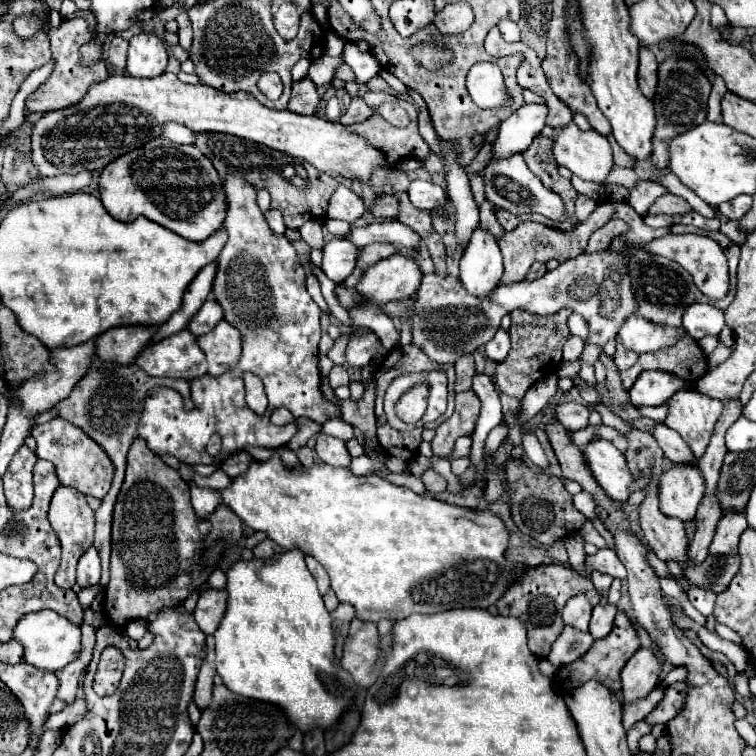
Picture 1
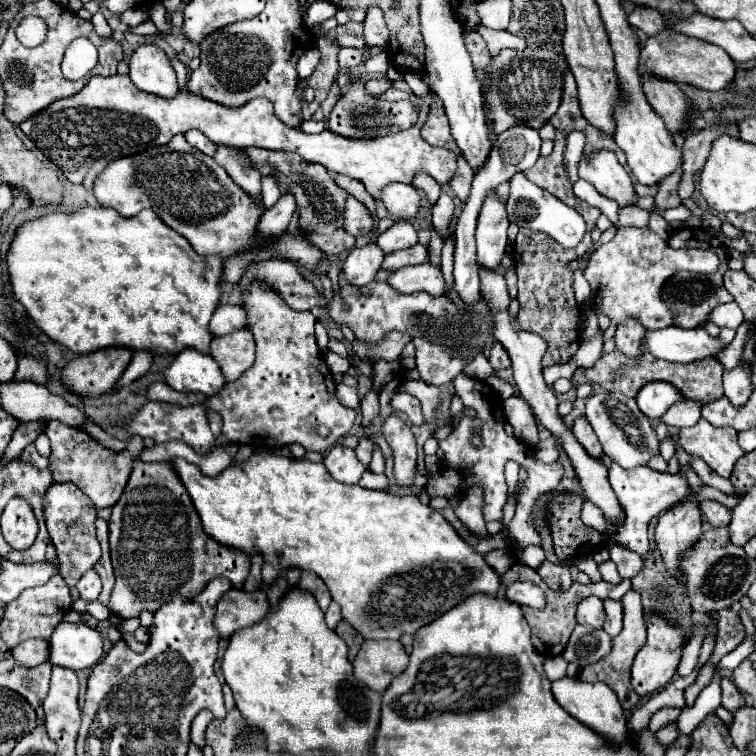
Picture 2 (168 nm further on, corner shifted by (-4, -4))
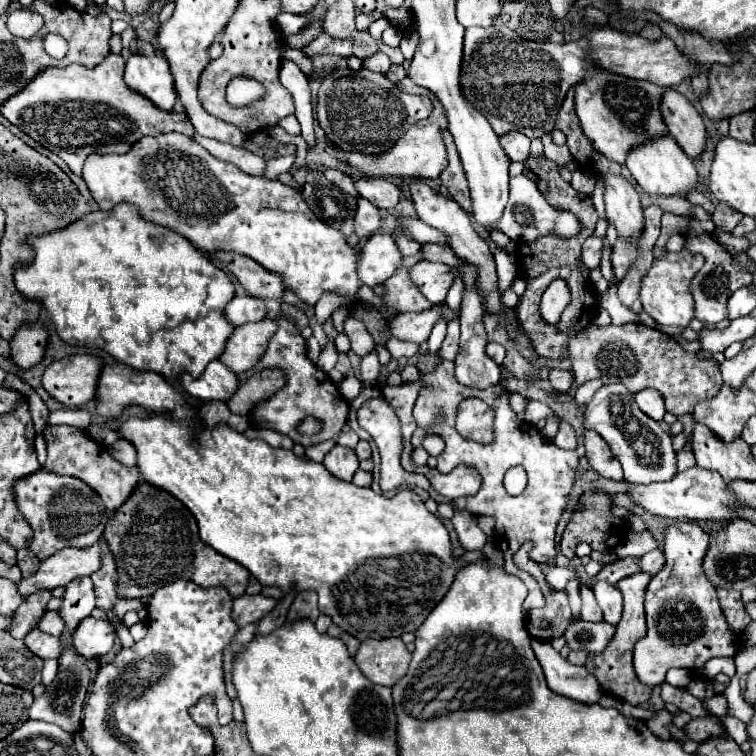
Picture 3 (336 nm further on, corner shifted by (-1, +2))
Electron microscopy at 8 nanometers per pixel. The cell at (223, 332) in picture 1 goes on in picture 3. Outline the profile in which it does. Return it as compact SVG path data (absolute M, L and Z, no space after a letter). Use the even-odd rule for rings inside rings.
M270 318L236 326L234 334L226 342L226 350L220 356L220 362L224 362L236 374L252 370L264 356L268 340L274 336L276 330L278 324L274 324L274 320Z

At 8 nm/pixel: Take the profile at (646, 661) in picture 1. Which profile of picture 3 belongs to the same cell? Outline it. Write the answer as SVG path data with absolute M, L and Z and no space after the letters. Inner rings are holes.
M674 524L664 534L666 566L652 576L646 590L648 634L636 642L634 670L640 682L658 686L670 668L702 672L704 664L716 656L734 656L740 638L734 634L718 604L716 588L702 570L710 536L696 524Z

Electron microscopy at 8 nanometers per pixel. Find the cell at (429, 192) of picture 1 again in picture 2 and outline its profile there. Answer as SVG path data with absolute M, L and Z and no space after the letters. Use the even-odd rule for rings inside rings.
M389 184L383 192L385 208L401 220L411 220L423 206L423 194L411 184Z

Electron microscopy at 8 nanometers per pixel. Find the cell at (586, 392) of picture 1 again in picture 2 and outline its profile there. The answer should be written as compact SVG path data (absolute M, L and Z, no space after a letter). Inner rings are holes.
M599 392L587 398L587 410L585 416L591 422L603 452L611 458L617 460L617 464L621 464L623 468L635 468L645 464L651 456L659 454L659 440L655 430L651 428L649 420L645 418L645 414L637 408L633 398L621 396L621 394L611 394L611 392Z

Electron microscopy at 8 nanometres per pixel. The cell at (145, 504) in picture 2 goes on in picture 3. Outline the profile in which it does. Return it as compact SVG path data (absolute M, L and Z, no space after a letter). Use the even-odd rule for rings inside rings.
M142 482L108 520L104 538L114 554L118 578L122 578L118 582L118 594L124 598L150 596L158 586L178 578L194 580L198 586L222 586L232 598L242 596L248 586L250 572L244 566L200 542L198 526L190 510L146 482ZM124 578L132 578L134 582L124 582Z

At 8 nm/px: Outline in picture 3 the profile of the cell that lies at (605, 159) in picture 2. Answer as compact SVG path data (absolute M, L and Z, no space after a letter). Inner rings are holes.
M602 176L602 180L606 182L604 194L606 220L614 224L618 238L622 240L638 238L644 226L640 194L622 176Z

